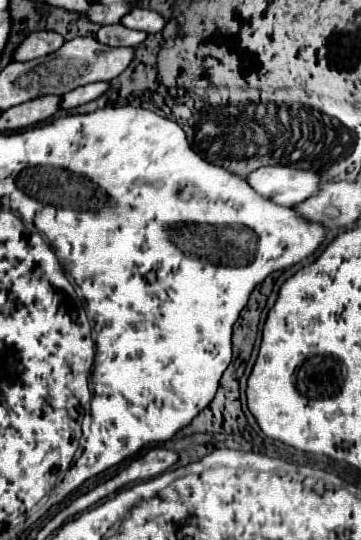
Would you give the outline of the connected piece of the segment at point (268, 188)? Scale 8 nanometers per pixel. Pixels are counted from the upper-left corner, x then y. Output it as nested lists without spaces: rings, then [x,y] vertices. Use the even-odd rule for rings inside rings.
[[[261,166],[249,172],[247,182],[263,198],[281,206],[295,206],[313,194],[311,190],[319,184],[319,176],[287,166]]]

